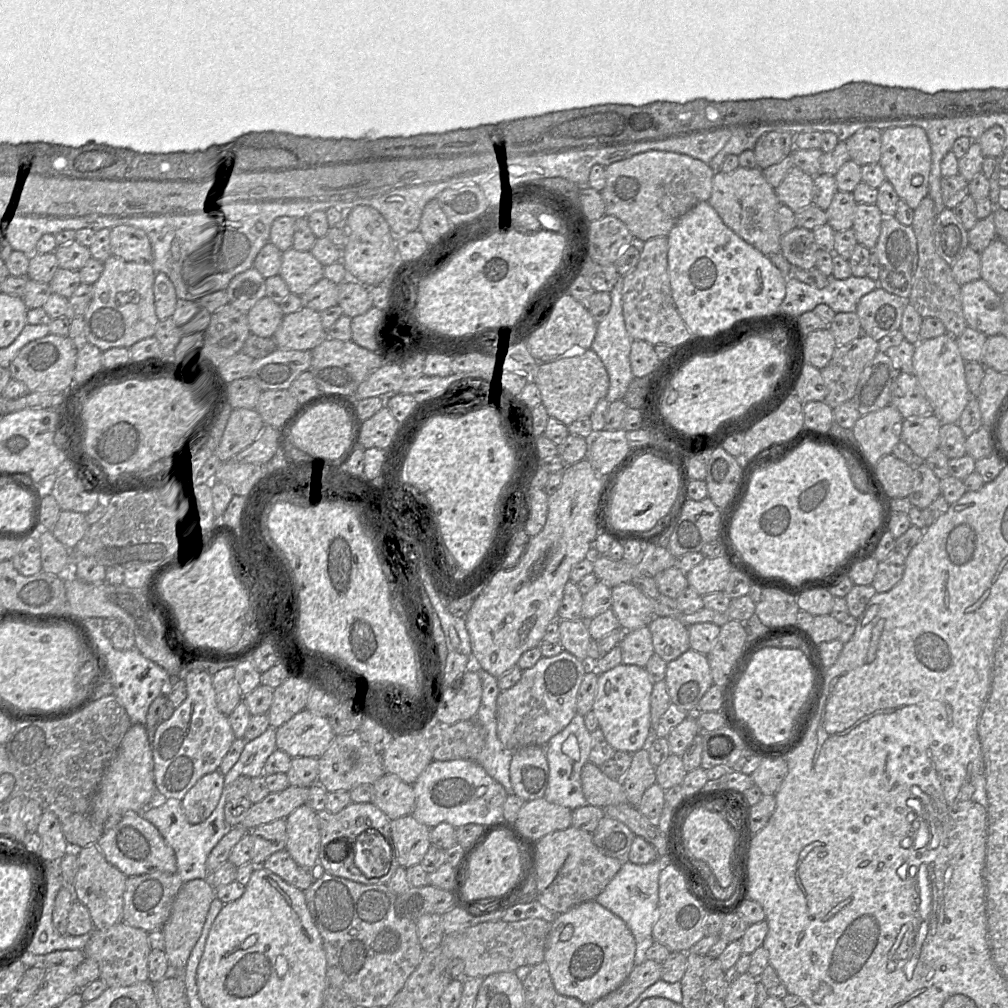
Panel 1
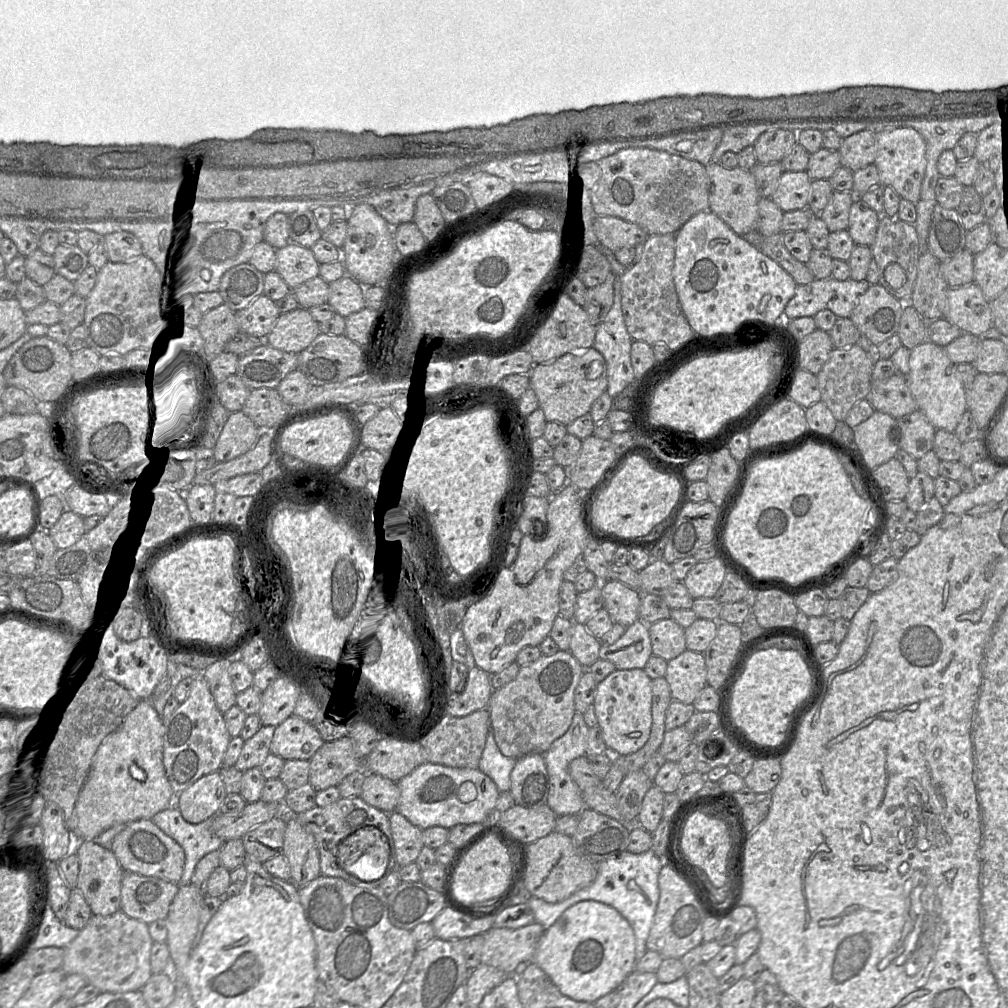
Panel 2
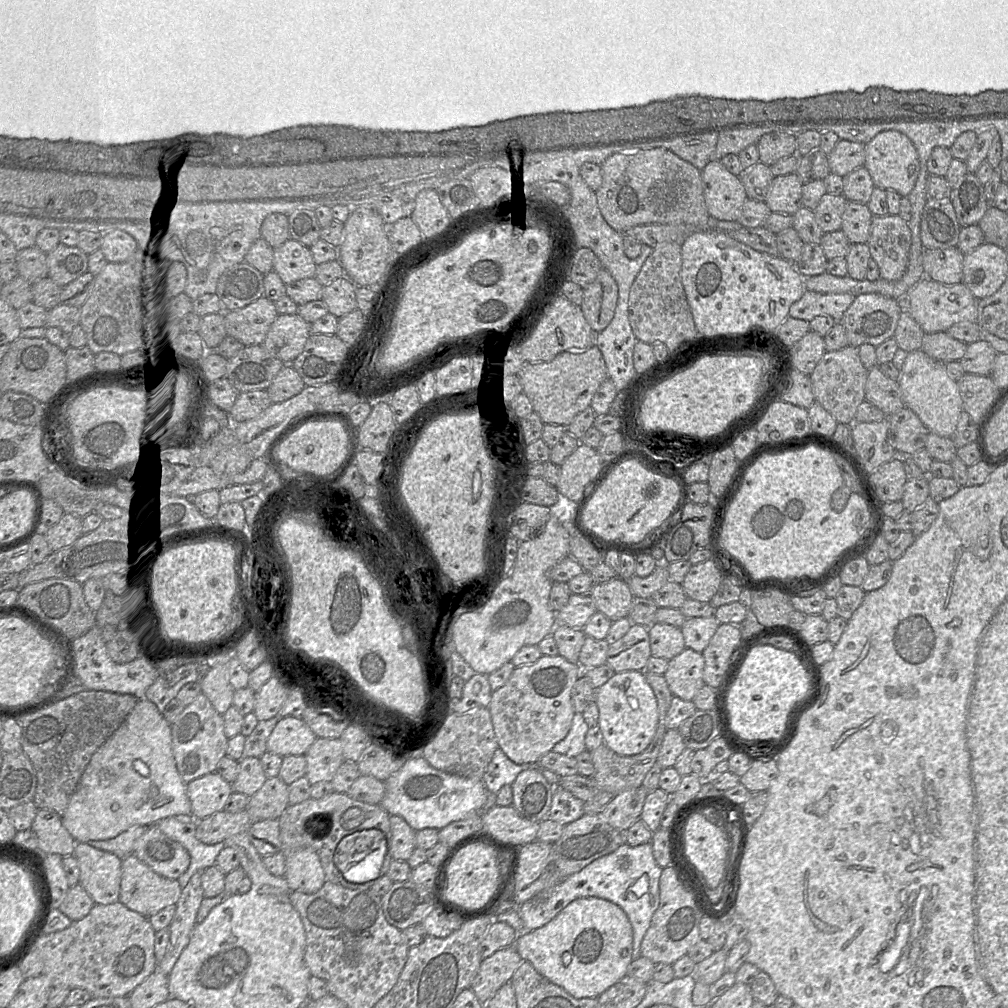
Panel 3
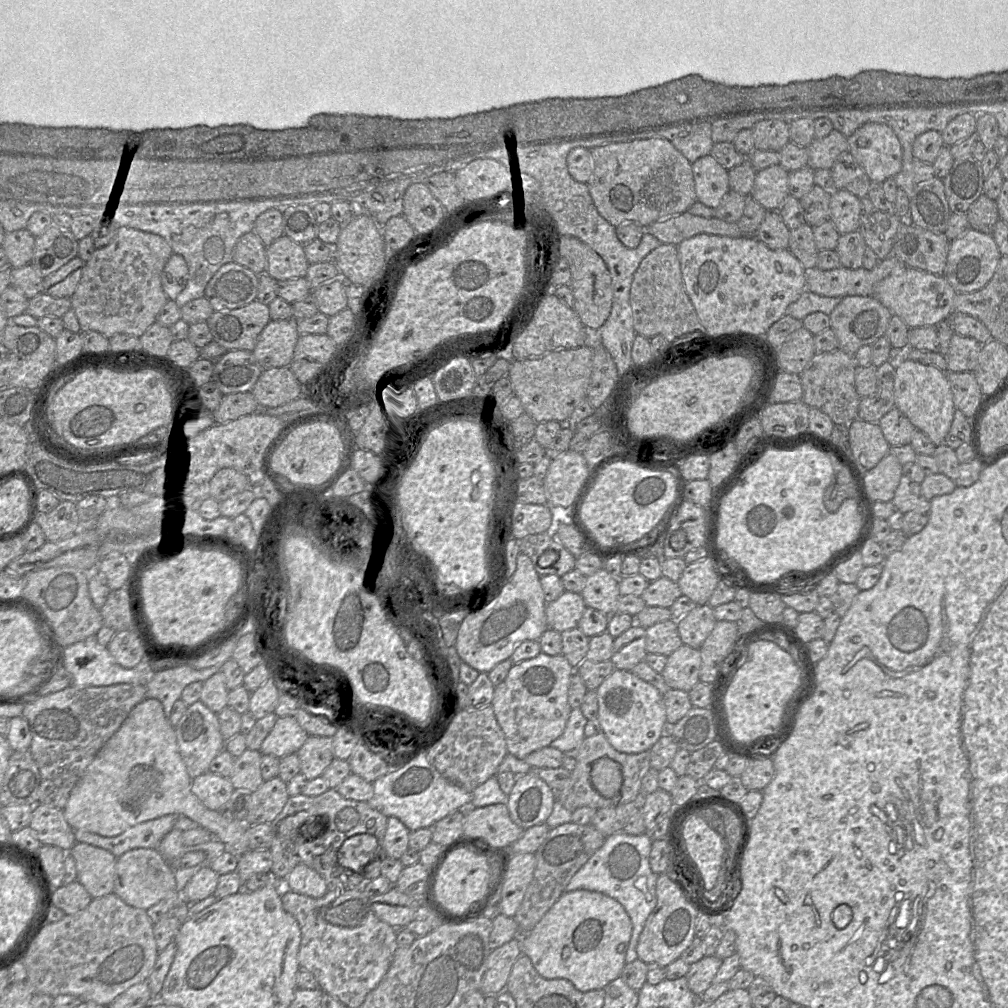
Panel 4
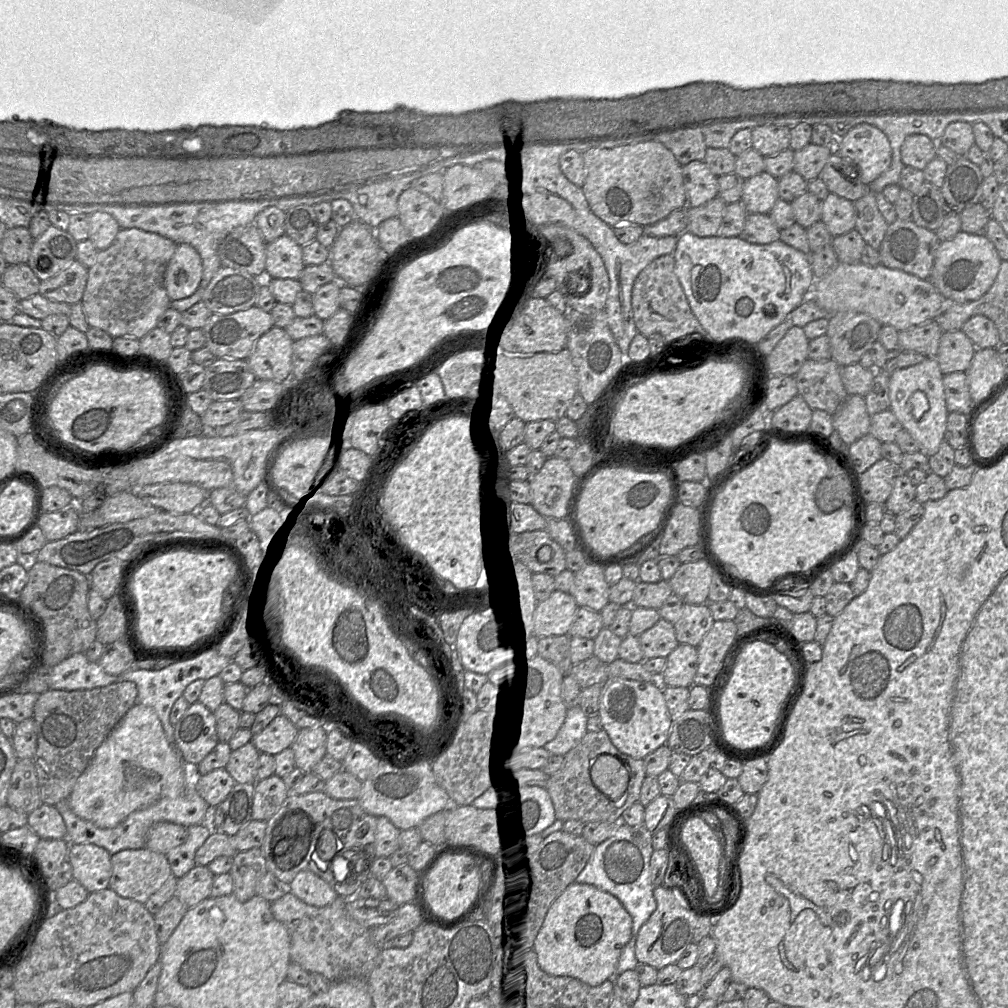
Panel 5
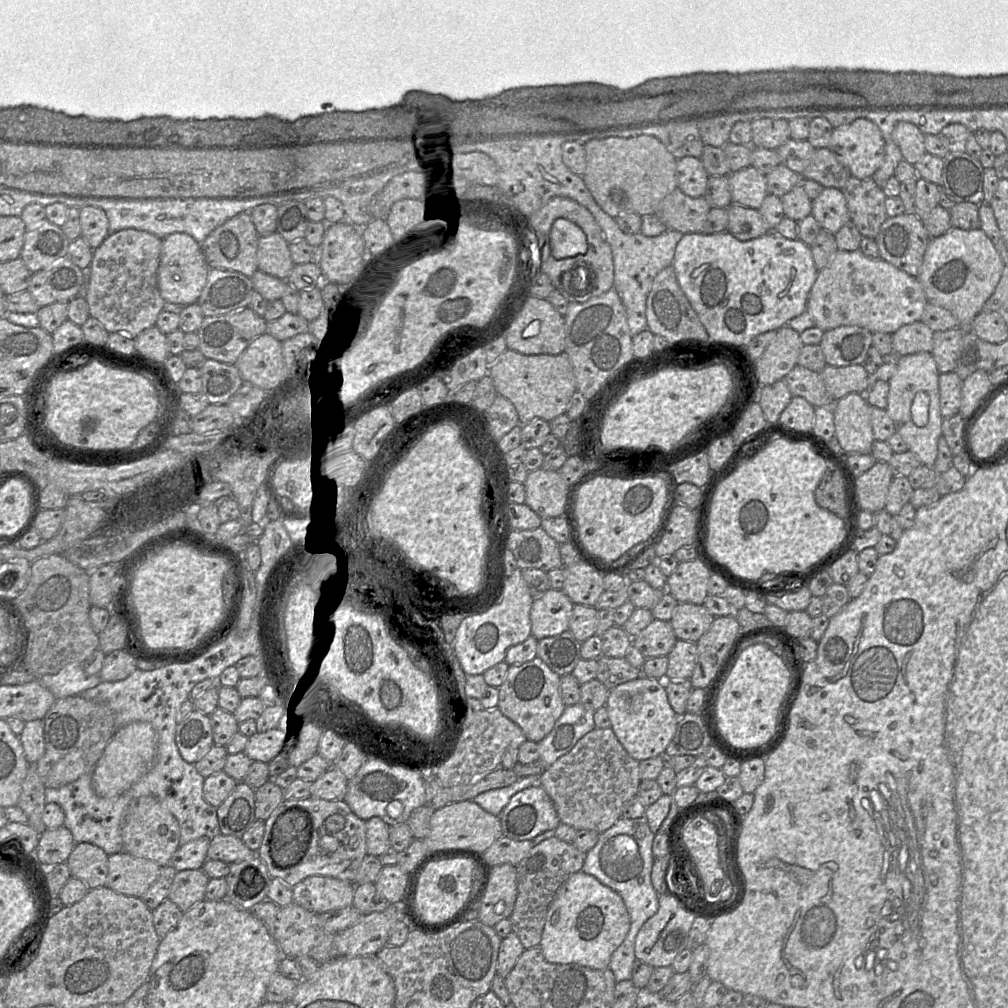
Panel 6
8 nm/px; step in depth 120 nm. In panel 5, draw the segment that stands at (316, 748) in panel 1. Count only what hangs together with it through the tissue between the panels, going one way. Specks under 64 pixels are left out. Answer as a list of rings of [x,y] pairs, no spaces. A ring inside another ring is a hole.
[[[279,714],[252,742],[260,753],[277,755],[291,747],[299,729],[288,718]]]

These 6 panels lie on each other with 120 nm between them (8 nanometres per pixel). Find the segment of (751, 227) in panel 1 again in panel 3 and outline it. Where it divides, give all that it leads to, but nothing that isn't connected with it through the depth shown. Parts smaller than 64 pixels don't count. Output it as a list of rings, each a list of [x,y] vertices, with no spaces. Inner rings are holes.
[[[717,159],[710,161],[701,170],[701,175],[709,215],[719,221],[739,221],[742,207],[748,199],[740,177],[729,172],[721,161]]]

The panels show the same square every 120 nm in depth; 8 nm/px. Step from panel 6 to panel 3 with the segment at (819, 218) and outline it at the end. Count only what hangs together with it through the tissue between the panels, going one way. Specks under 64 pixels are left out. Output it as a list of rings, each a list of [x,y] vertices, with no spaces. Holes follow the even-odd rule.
[[[849,201],[843,214],[841,230],[850,243],[866,243],[870,237],[873,214],[867,205]]]

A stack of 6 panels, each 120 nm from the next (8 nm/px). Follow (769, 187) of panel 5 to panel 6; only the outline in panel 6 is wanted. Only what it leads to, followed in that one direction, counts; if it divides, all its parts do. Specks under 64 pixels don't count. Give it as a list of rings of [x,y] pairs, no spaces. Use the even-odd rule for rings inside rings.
[[[750,166],[728,175],[732,204],[758,210],[768,195],[765,175]]]

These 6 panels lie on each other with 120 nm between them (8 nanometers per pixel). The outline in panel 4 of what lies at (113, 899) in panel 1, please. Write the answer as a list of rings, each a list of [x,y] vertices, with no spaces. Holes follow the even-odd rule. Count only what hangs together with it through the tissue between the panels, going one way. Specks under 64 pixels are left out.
[[[76,842],[68,853],[75,860],[77,881],[93,899],[114,892],[117,858],[111,852]]]

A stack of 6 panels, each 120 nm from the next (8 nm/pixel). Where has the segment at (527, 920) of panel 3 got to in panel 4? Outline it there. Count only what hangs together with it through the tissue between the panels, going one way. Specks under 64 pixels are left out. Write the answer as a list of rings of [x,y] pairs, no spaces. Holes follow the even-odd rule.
[[[618,832],[606,838],[604,844],[576,872],[565,892],[589,890],[603,893],[617,900],[628,913],[632,922],[632,935],[625,957],[626,964],[636,959],[637,945],[645,922],[657,904],[656,882],[658,874],[650,867],[652,838],[649,833],[638,836]]]

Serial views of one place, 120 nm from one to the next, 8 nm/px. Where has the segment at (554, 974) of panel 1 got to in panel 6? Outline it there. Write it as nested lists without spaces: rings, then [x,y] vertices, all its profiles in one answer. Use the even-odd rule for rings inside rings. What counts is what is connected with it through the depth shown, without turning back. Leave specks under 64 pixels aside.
[[[582,870],[570,875],[556,892],[547,912],[539,947],[554,964],[578,964],[595,970],[609,968],[612,953],[624,941],[630,917],[622,897]]]

